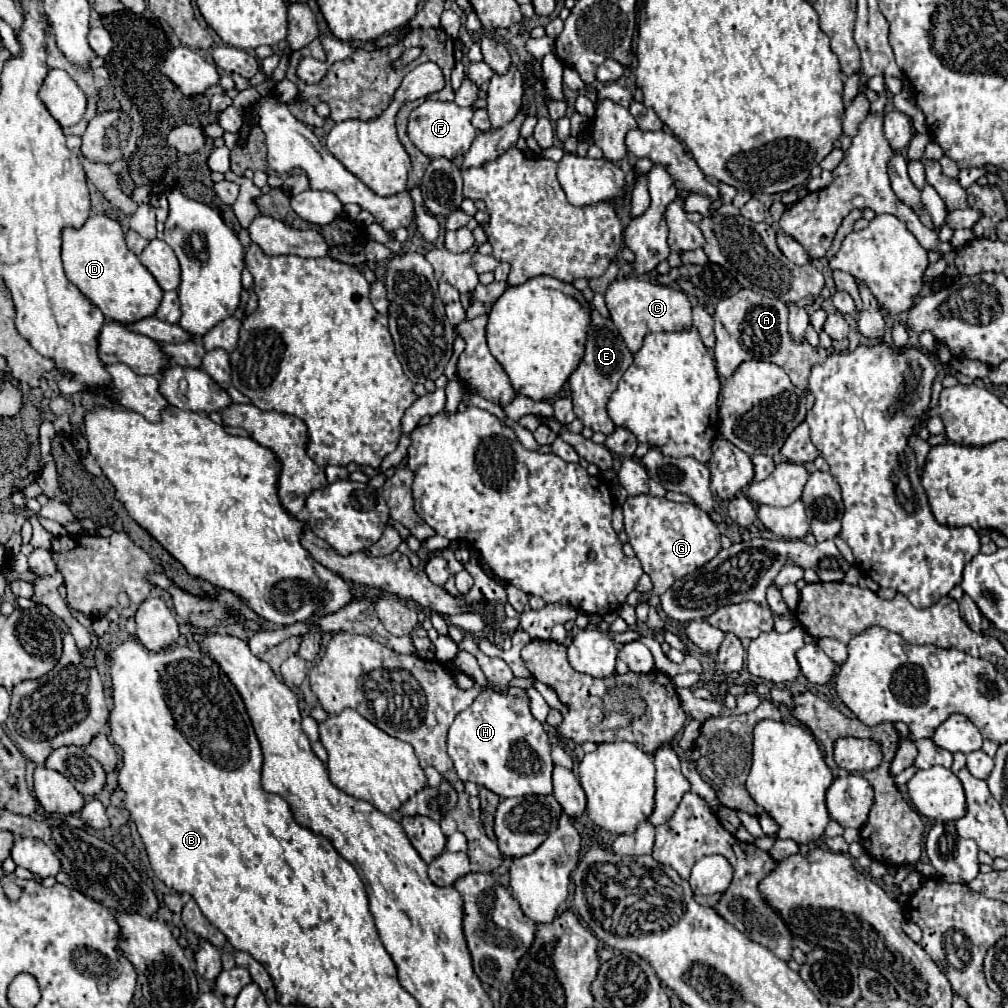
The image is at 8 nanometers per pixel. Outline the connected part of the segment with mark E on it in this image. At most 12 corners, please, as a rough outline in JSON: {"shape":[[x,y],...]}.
{"shape":[[591,309],[585,355],[569,377],[585,427],[615,429],[607,401],[633,363],[613,321]]}

